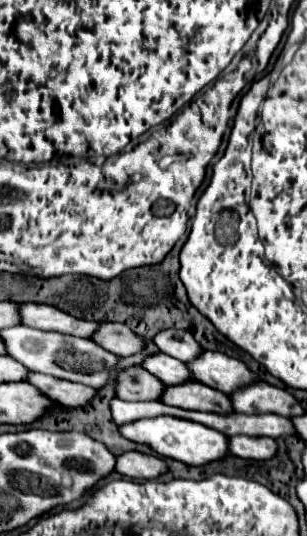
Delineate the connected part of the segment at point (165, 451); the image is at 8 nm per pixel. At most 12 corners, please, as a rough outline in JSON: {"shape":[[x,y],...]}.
{"shape":[[171,416],[123,424],[121,434],[159,456],[205,466],[229,438]]}

